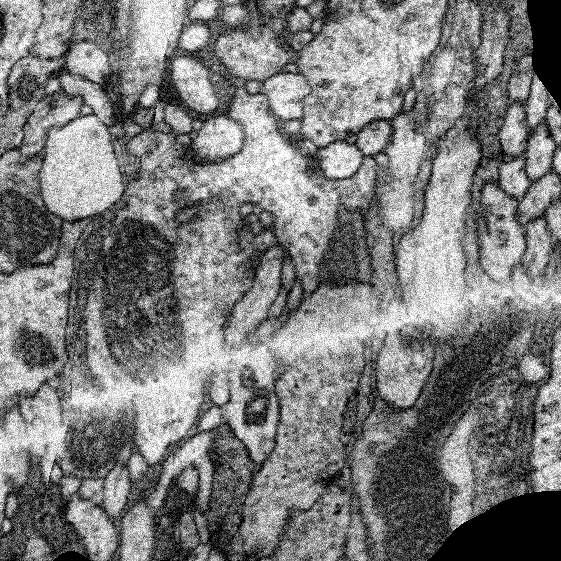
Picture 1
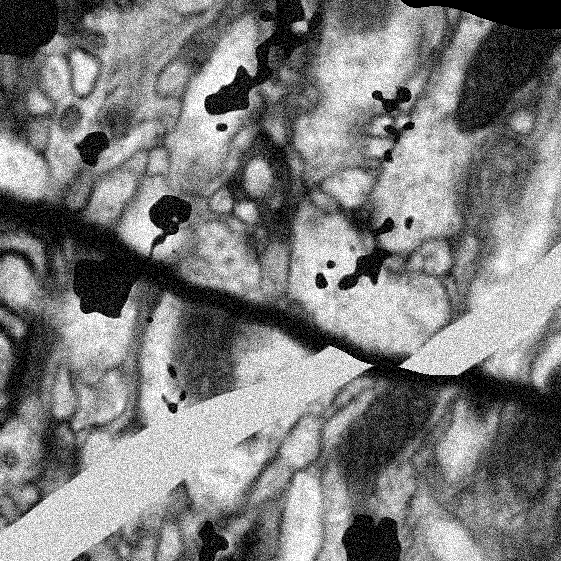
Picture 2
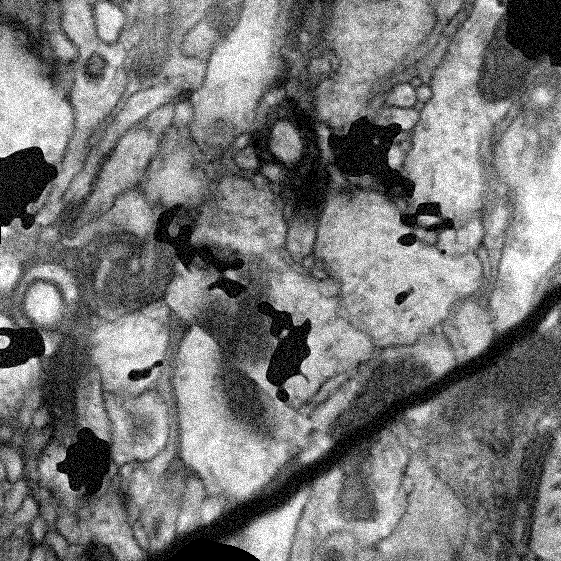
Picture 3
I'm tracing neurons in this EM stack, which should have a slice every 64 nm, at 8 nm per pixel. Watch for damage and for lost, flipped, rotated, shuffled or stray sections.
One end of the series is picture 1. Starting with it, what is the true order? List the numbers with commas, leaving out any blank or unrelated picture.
1, 2, 3

